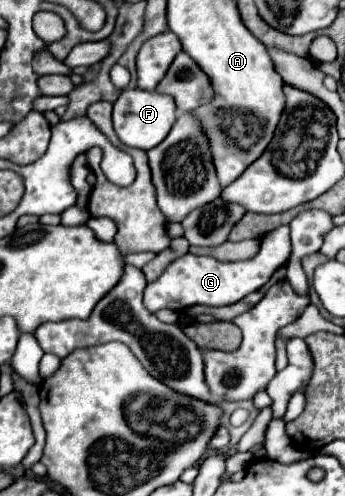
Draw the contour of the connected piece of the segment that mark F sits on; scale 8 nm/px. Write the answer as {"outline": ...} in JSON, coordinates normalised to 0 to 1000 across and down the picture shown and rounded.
{"outline":[[[362,177],[345,202],[328,210],[328,254],[345,282],[368,294],[432,302],[478,282],[496,254],[507,250],[507,206],[496,194],[472,194],[461,185],[426,185],[409,177]]]}

